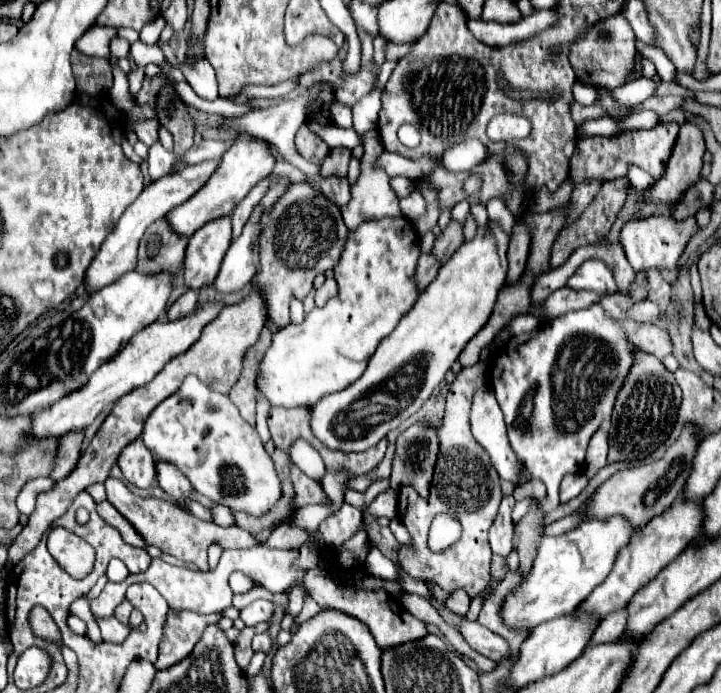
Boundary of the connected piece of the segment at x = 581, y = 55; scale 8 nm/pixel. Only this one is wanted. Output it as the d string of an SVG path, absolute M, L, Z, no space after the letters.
M622 12L598 20L590 28L586 28L572 44L570 44L570 66L574 66L576 78L582 84L592 88L618 88L626 80L626 72L630 72L636 54L636 36L628 20Z

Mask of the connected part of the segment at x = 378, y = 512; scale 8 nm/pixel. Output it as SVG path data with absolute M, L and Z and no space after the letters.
M386 490L386 492L378 494L372 504L368 504L366 514L372 514L372 516L386 516L386 518L392 520L392 518L396 516L396 502L398 502L398 500L396 500L396 494L390 492L390 490Z

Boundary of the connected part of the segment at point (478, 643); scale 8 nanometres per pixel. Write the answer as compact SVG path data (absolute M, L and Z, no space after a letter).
M460 616L458 632L476 652L480 652L492 660L500 660L500 658L508 656L508 644L498 634L490 632L488 628L482 628L482 624L468 620L466 616Z

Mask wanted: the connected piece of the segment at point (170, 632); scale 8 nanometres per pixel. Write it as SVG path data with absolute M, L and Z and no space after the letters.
M168 612L168 620L164 624L164 638L154 666L158 670L166 670L184 660L192 652L196 642L202 638L204 628L208 624L218 622L218 618L220 618L218 614L200 616L192 612L182 612L182 614Z

